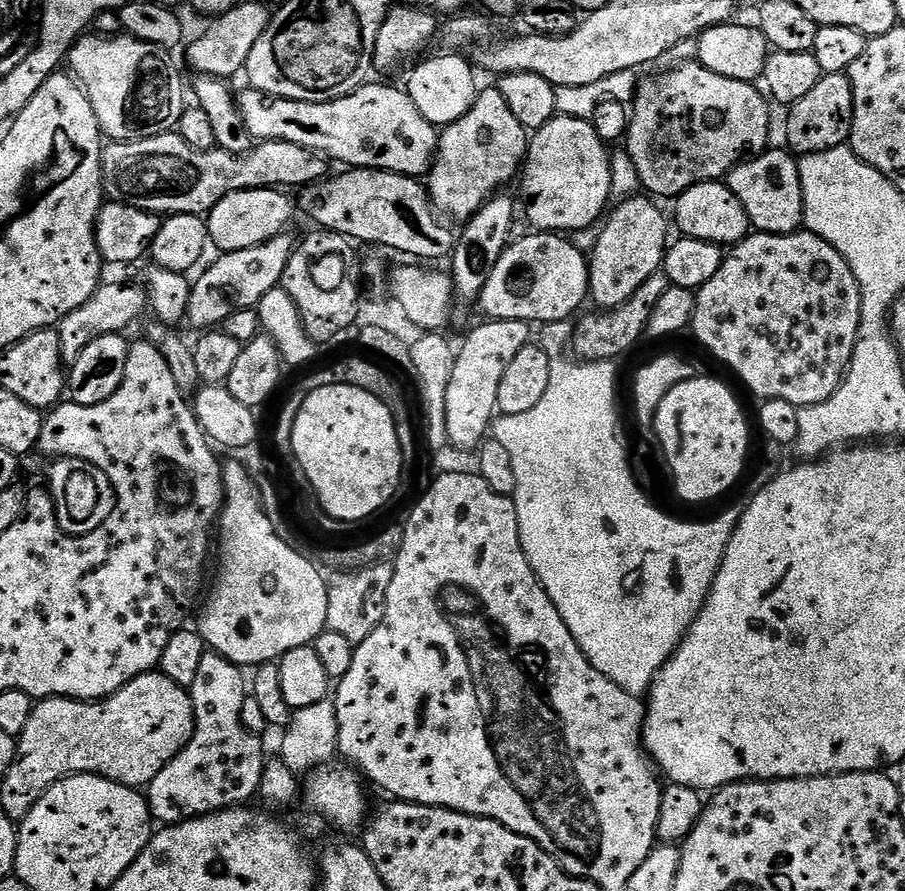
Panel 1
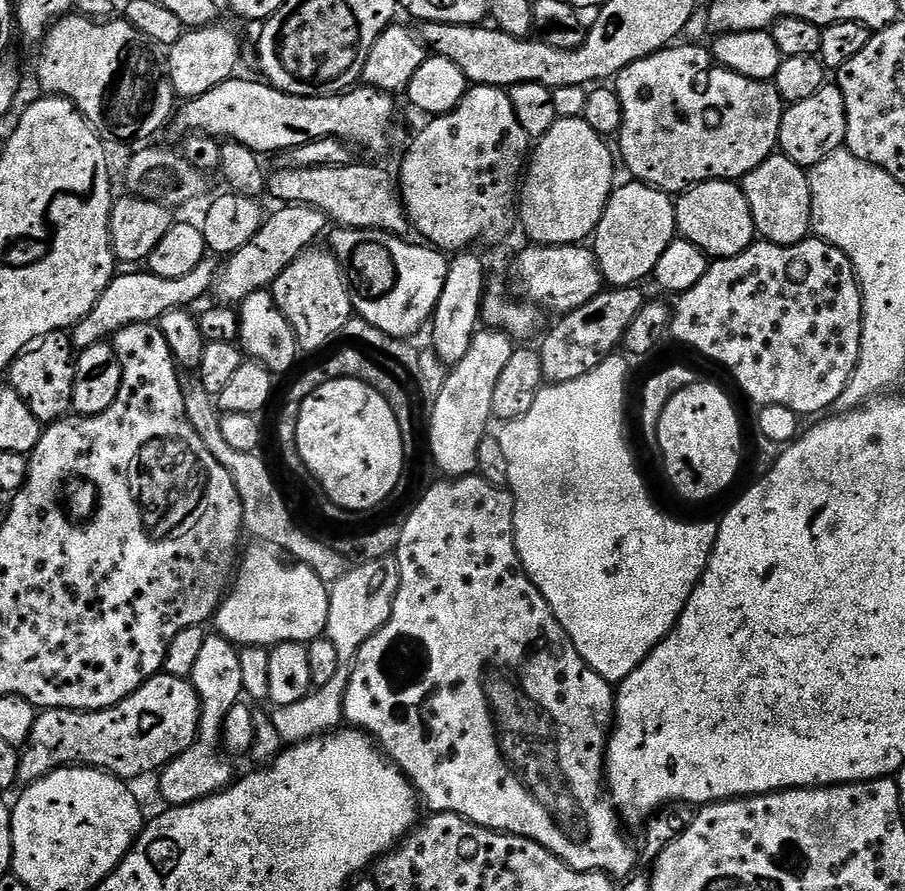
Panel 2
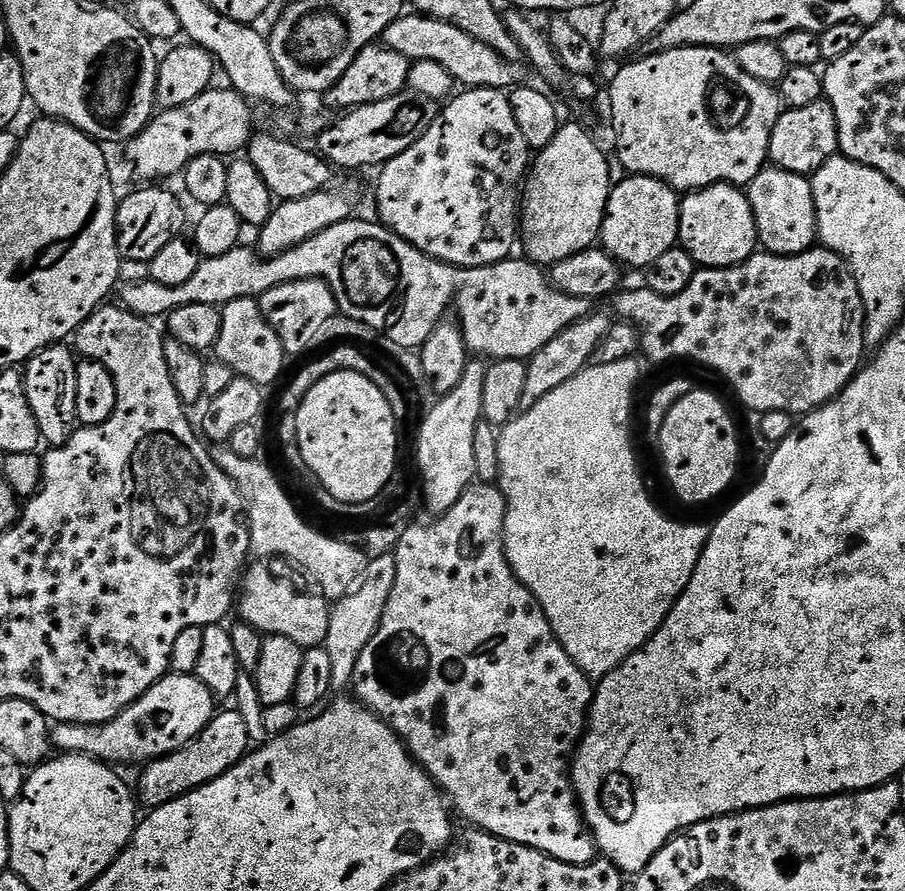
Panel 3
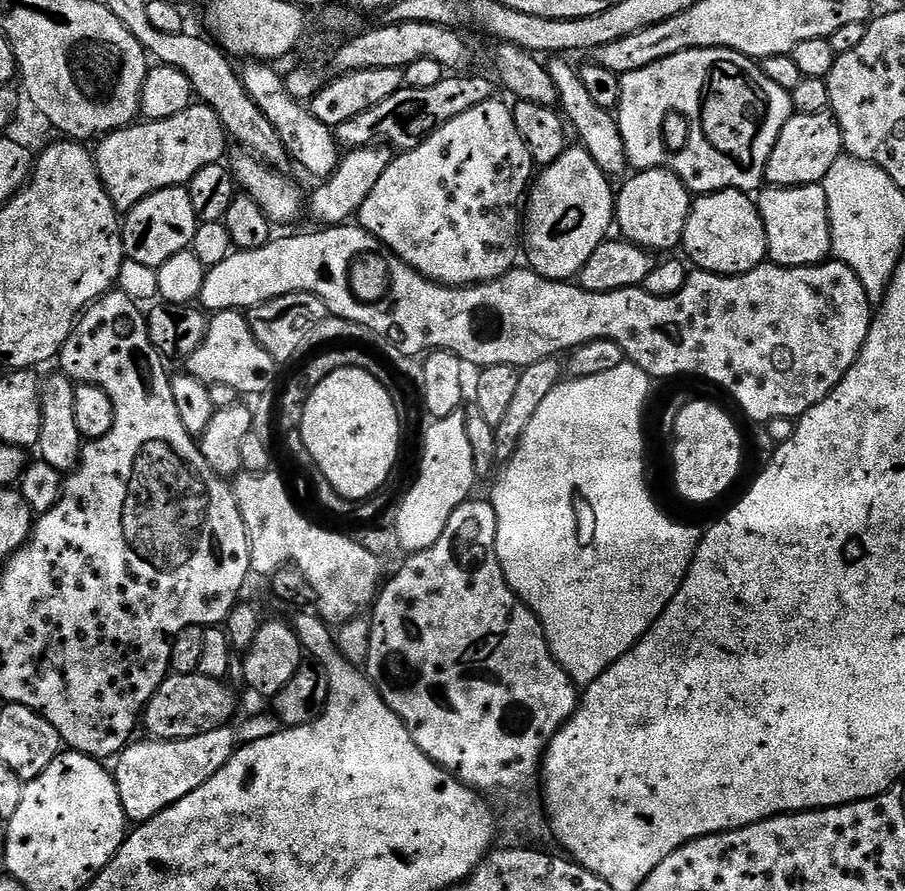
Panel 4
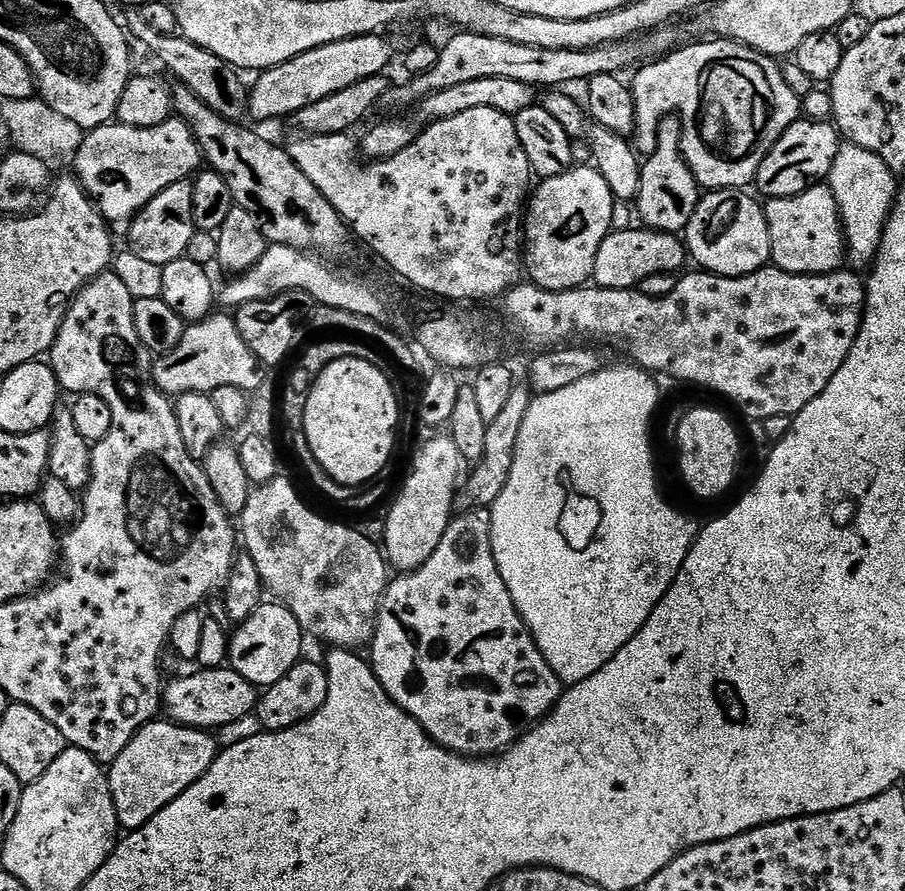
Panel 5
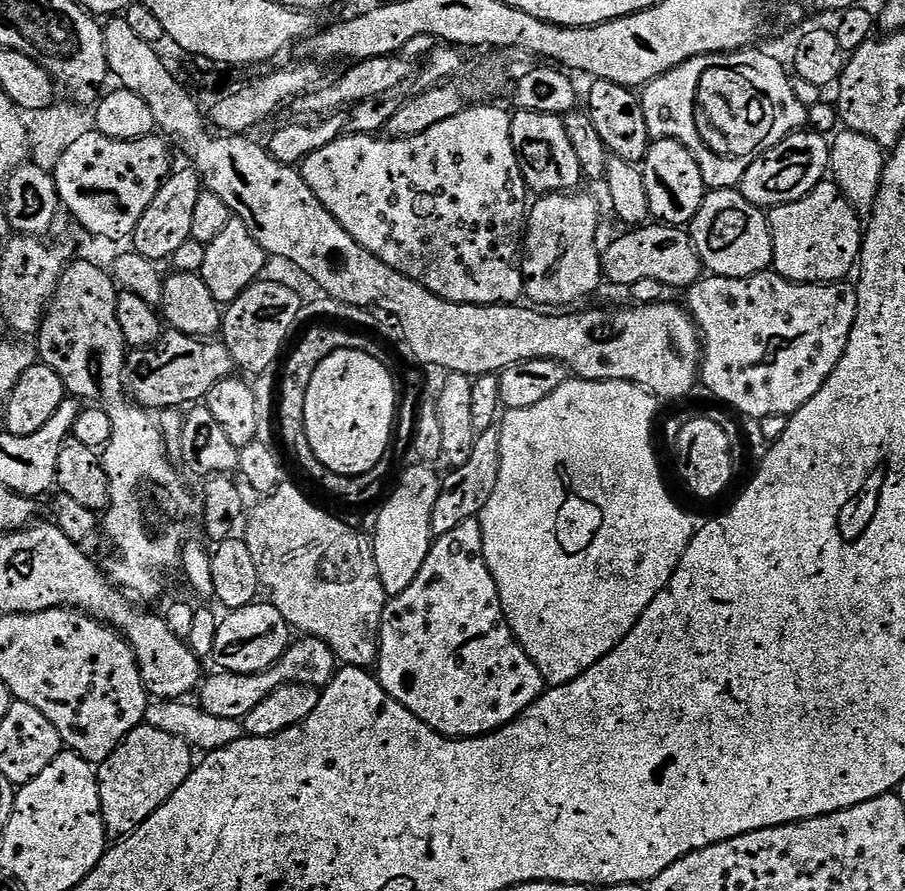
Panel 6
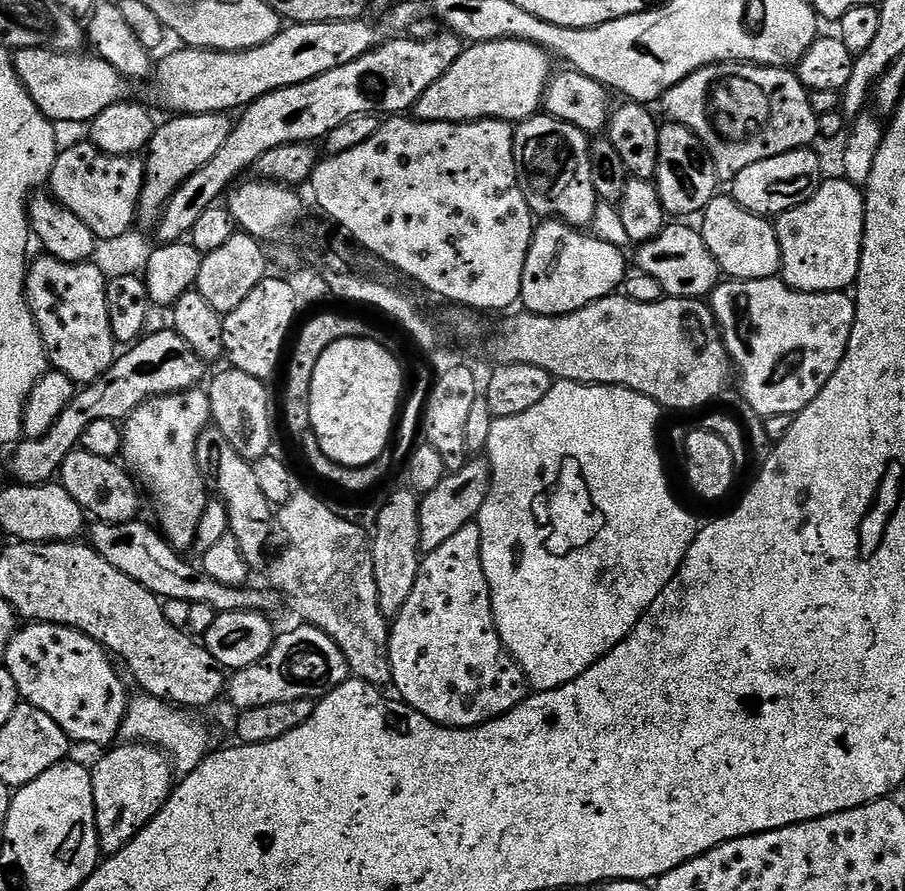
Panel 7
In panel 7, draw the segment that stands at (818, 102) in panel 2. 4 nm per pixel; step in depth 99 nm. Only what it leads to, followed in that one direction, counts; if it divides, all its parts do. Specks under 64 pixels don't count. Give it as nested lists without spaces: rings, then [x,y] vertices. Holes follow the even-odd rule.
[[[811,147],[790,150],[786,154],[766,158],[766,162],[754,162],[754,166],[746,166],[742,174],[730,181],[732,199],[755,216],[765,218],[781,216],[791,208],[805,204],[822,183],[820,160],[812,151]]]

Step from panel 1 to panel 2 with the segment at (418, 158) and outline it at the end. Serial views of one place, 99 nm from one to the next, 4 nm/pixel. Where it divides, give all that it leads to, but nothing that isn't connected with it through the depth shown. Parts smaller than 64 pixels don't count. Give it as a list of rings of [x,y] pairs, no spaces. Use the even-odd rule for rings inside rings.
[[[240,79],[222,82],[214,86],[214,90],[181,103],[175,113],[174,124],[184,134],[214,136],[224,142],[236,140],[257,154],[284,154],[290,148],[331,136],[368,152],[384,152],[388,148],[396,104],[387,92],[356,86],[339,96],[291,96],[289,92],[278,90],[259,79]]]

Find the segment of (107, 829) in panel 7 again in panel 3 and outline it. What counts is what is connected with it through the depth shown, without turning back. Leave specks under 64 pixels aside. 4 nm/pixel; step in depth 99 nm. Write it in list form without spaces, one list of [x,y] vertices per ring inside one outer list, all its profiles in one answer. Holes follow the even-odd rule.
[[[234,710],[217,711],[212,721],[202,730],[202,734],[195,736],[191,742],[180,748],[170,756],[162,756],[158,760],[149,760],[143,765],[140,776],[140,792],[138,788],[138,800],[145,809],[160,808],[166,802],[177,800],[187,792],[200,788],[203,784],[209,784],[214,778],[226,774],[235,766],[241,758],[248,755],[250,741],[246,722],[242,722],[242,714]]]

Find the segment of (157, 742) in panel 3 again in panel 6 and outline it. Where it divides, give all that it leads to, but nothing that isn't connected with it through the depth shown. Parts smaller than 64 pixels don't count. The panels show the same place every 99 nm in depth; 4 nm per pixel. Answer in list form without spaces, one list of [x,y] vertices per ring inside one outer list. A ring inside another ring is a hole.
[[[296,638],[288,645],[282,658],[274,666],[264,672],[254,674],[238,674],[237,672],[217,671],[217,676],[212,676],[203,681],[198,689],[198,703],[201,708],[210,714],[218,714],[218,718],[230,718],[243,721],[262,698],[274,694],[279,688],[287,684],[310,684],[314,688],[323,689],[328,685],[338,671],[336,655],[326,646],[326,642],[311,638]]]

